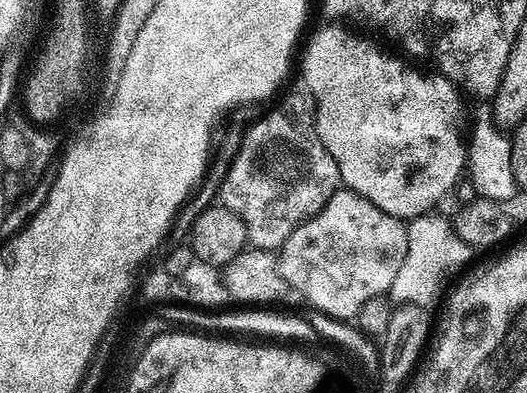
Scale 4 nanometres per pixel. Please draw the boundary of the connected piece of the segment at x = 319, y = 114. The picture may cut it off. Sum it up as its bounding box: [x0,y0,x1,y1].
[302,23,467,219]

